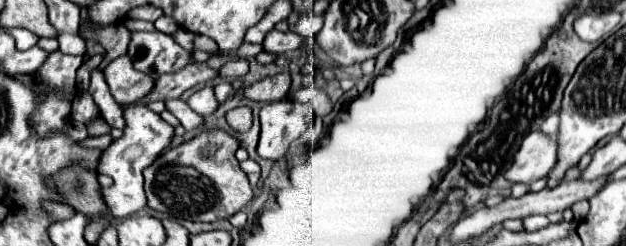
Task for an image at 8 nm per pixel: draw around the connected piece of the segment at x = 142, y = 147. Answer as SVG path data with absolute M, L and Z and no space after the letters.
M129 105L123 111L123 117L125 117L123 135L105 149L105 155L99 157L99 165L97 165L97 173L109 175L115 181L111 189L103 189L109 211L115 219L129 217L147 205L147 197L143 191L143 169L149 167L161 155L163 149L169 147L175 135L171 125L145 105Z

